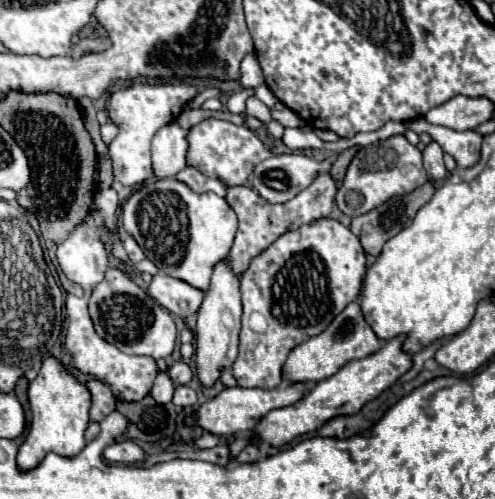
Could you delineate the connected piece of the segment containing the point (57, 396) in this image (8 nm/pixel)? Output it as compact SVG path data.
M47 357L41 365L37 379L29 383L29 407L33 413L33 421L25 437L25 443L19 447L19 469L33 469L49 451L71 457L87 445L85 429L91 421L91 393L87 391L87 385L81 383L75 375L71 375L57 357Z

